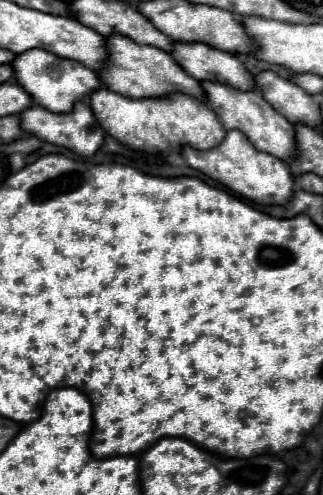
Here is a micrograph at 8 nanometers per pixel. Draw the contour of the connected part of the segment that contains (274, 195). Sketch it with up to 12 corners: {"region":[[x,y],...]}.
{"region":[[238,130],[218,148],[182,148],[194,170],[258,204],[286,204],[284,160]]}

